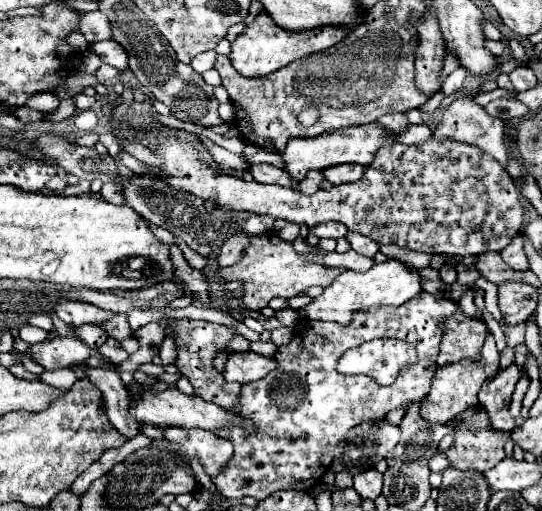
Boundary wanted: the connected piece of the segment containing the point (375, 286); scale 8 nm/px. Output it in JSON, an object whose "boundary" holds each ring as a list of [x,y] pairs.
{"boundary":[[[388,259],[384,263],[374,263],[370,271],[360,273],[360,271],[342,271],[324,291],[322,295],[314,297],[314,301],[306,307],[300,309],[300,317],[306,319],[316,319],[316,321],[334,321],[340,325],[352,323],[352,317],[356,311],[368,311],[372,307],[382,307],[382,305],[402,305],[404,301],[412,299],[418,295],[422,277],[418,275],[416,269],[408,269],[402,261],[398,259]]]}

